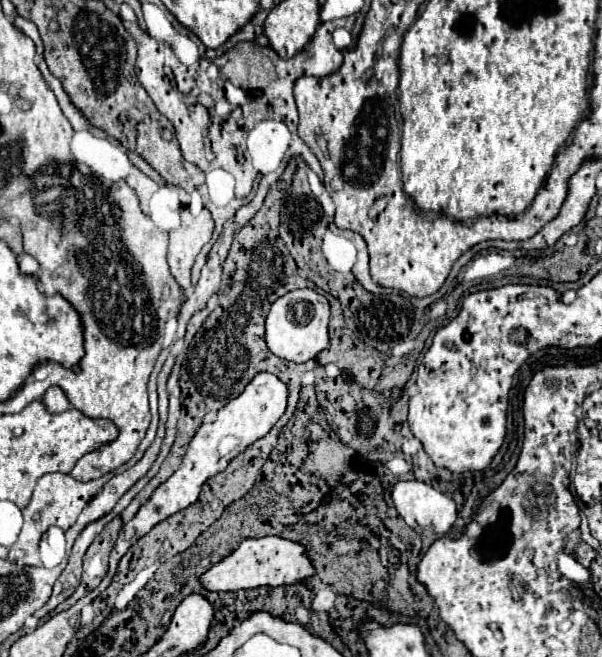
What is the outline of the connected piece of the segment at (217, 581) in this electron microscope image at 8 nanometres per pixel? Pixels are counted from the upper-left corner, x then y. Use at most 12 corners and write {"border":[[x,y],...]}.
{"border":[[243,540],[203,572],[209,592],[301,584],[315,576],[303,544]]}

